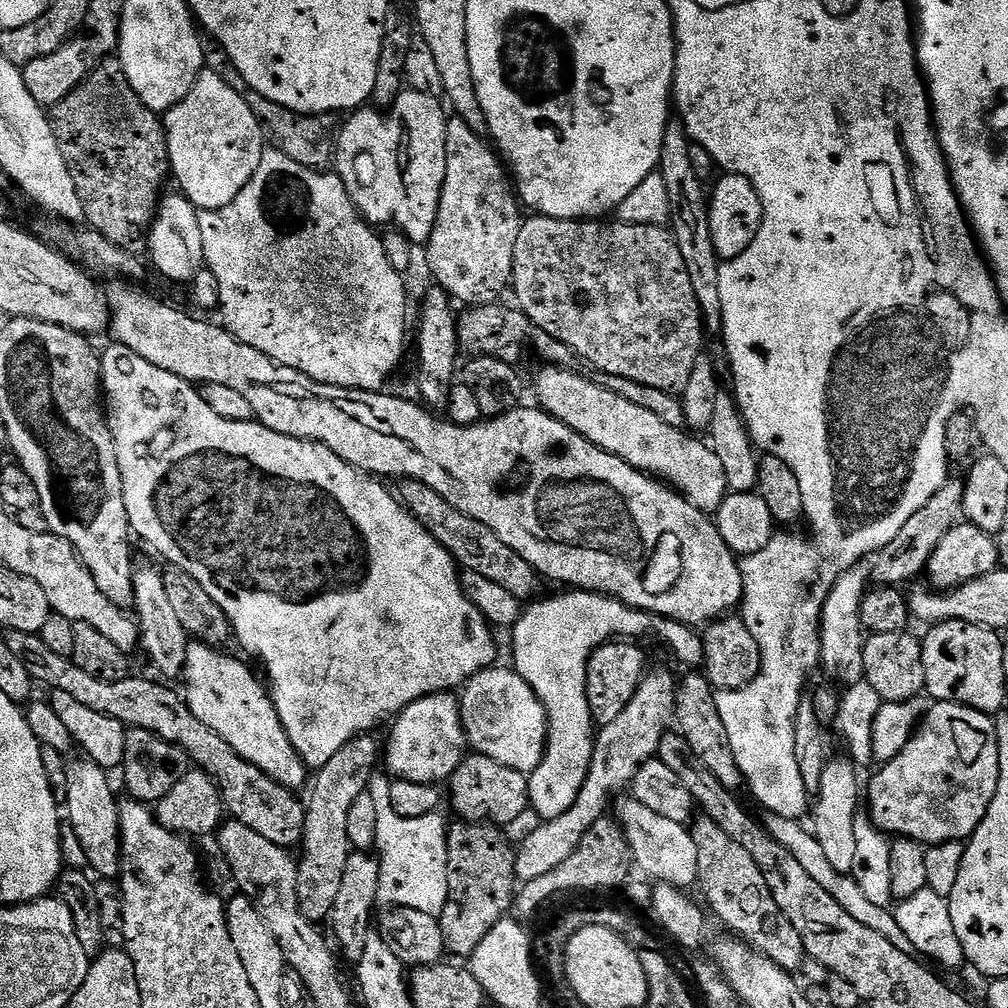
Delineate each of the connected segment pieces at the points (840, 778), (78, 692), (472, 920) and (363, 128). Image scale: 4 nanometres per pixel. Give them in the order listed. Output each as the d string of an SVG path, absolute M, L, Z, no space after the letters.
M834 755L827 761L825 769L822 770L821 788L818 799L811 809L812 824L810 828L822 846L826 859L834 866L834 870L851 873L856 857L854 847L854 817L857 815L856 803L862 800L862 784L856 777L858 768L847 755Z
M10 629L4 632L4 636L11 653L26 666L37 685L45 684L52 692L71 694L78 698L78 702L90 706L90 710L98 710L98 714L106 714L125 726L150 730L166 742L177 744L188 753L191 763L199 771L207 772L219 784L225 813L231 819L242 822L242 826L250 826L254 834L262 834L262 838L274 842L274 846L279 848L292 850L303 841L306 808L302 800L296 797L299 795L293 789L274 782L274 778L258 770L258 766L246 762L246 758L218 738L210 726L202 726L202 722L198 722L188 708L187 699L172 689L175 687L164 682L155 684L136 674L129 674L125 680L118 682L102 682L86 674L86 670L78 667L71 658L54 654L54 650L50 650L50 646L46 646L39 635Z
M457 822L448 830L448 901L438 917L442 926L442 938L445 949L456 956L470 958L474 950L494 930L499 920L505 919L504 912L513 907L514 897L518 891L516 878L516 853L514 845L497 825L489 822Z
M409 82L401 86L390 105L377 105L365 98L343 109L344 121L328 133L326 164L337 173L344 172L342 184L353 212L371 232L398 232L414 250L424 250L428 245L446 181L446 126L450 112L439 99L443 100L431 87Z

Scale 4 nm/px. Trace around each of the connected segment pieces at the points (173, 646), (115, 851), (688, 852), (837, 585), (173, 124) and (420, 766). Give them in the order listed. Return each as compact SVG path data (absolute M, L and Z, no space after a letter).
M137 567L132 574L134 582L134 619L140 625L140 644L142 650L152 659L152 664L161 672L163 679L176 682L183 677L186 666L186 650L190 643L188 632L182 628L181 621L173 611L172 603L166 595L163 574L159 567Z
M69 759L67 761L68 786L66 795L68 795L68 812L66 808L66 820L67 823L68 820L72 823L72 832L76 835L76 840L80 843L85 858L88 859L89 866L87 865L87 867L97 877L116 878L120 874L120 807L118 799L116 800L115 794L112 793L112 784L108 781L109 773L105 769L98 767L93 760L79 759Z
M631 794L621 795L615 801L614 812L615 808L615 819L624 829L624 837L632 851L632 863L637 869L641 868L646 875L653 876L653 881L681 890L688 890L691 884L693 887L697 883L698 850L694 850L694 838L685 825L670 822L670 818L662 818L662 814L654 814L650 806L644 806Z
M867 559L857 561L846 569L834 582L830 594L826 598L824 608L820 611L820 658L819 663L832 676L845 680L845 685L855 684L863 677L862 650L866 633L860 625L860 604L870 584L872 574L871 563Z
M205 63L198 78L186 90L176 92L165 102L158 112L162 148L166 160L172 163L171 171L176 173L182 186L190 190L197 205L204 208L226 206L243 188L250 178L258 172L266 151L266 137L262 130L262 122L258 122L258 114L254 114L254 106L250 106L250 98L222 74L213 64Z
M436 692L432 696L423 696L410 706L401 710L400 715L391 721L392 733L388 736L388 745L382 748L382 764L395 779L439 785L448 782L459 764L463 762L469 751L467 734L464 732L463 718L460 716L459 699L452 692Z

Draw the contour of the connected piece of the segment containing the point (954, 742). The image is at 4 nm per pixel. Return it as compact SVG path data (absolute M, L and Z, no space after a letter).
M936 702L931 706L933 708L929 712L927 709L916 731L908 739L908 745L881 767L884 769L866 788L867 811L871 823L879 831L896 838L917 840L925 846L945 844L951 840L964 842L974 835L982 818L986 818L986 810L998 790L1000 777L995 719L987 712L961 704Z

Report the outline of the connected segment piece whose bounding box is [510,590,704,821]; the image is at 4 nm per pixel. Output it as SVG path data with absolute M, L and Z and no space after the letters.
M561 592L564 592L561 596L545 595L533 599L510 629L511 663L548 712L544 756L528 776L528 802L541 821L566 814L566 810L574 806L578 790L582 790L586 782L594 743L594 721L586 698L586 674L588 659L594 649L609 643L613 639L612 632L648 632L653 628L657 638L672 647L677 662L685 664L685 669L696 670L704 663L704 642L695 627L677 620L654 619L651 612L630 608L620 600L599 592Z

